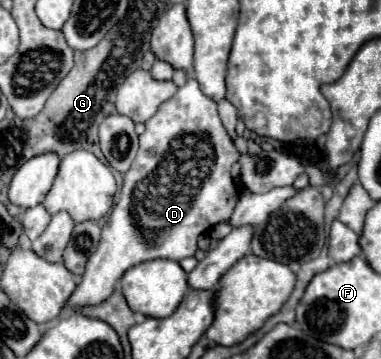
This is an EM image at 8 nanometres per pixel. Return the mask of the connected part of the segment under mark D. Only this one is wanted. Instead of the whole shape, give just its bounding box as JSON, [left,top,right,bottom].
[64,79,240,309]

